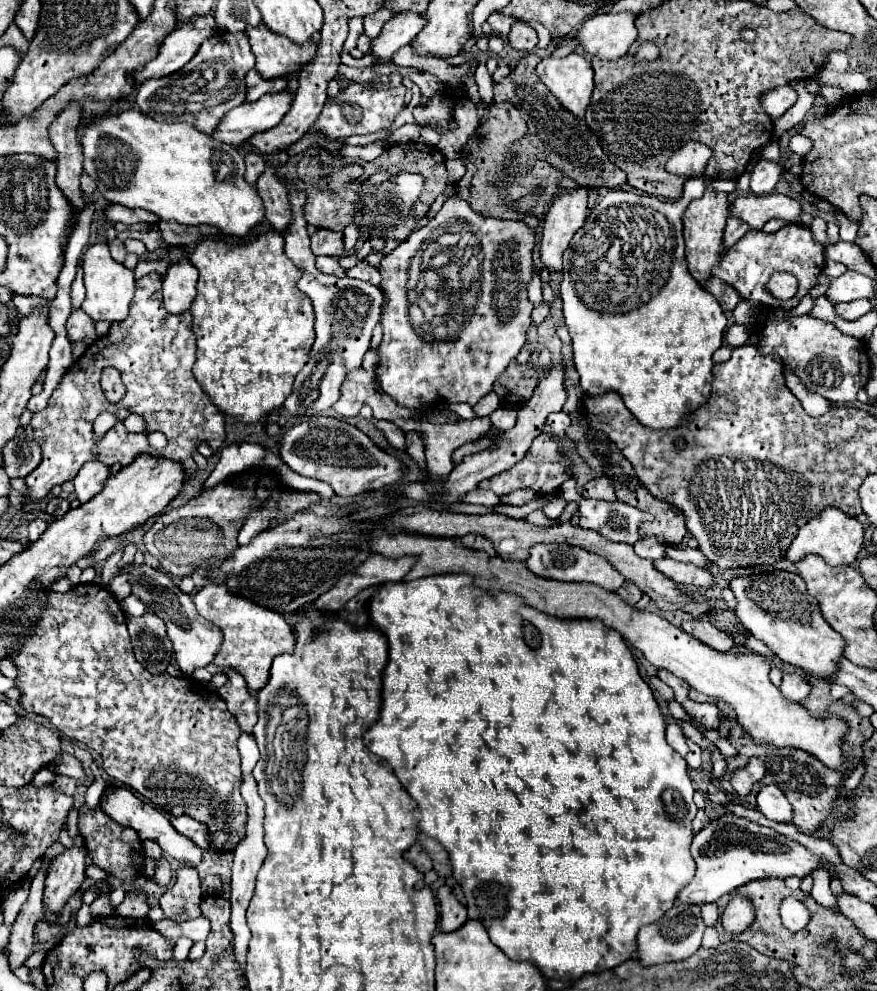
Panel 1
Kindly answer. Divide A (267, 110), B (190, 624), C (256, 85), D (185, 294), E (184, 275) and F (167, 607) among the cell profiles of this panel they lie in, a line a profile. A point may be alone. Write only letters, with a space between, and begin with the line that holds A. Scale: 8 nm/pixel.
A
B F
C
D E

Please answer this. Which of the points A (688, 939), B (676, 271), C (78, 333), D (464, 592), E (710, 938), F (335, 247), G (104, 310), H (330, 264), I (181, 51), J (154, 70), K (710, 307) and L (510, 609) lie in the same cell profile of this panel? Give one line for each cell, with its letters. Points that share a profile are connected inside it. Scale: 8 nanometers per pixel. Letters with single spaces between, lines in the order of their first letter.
A
B K
C
D L
E
F
G
H
I J

